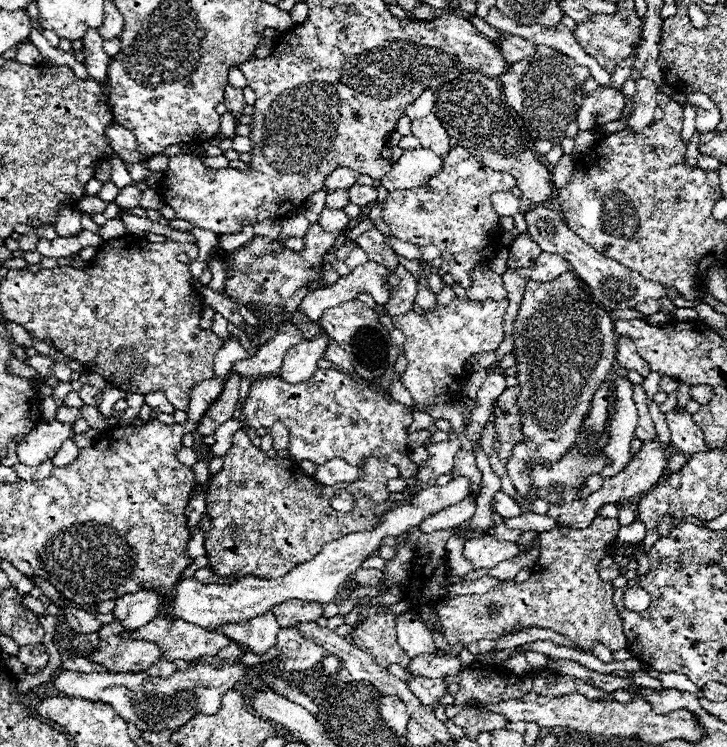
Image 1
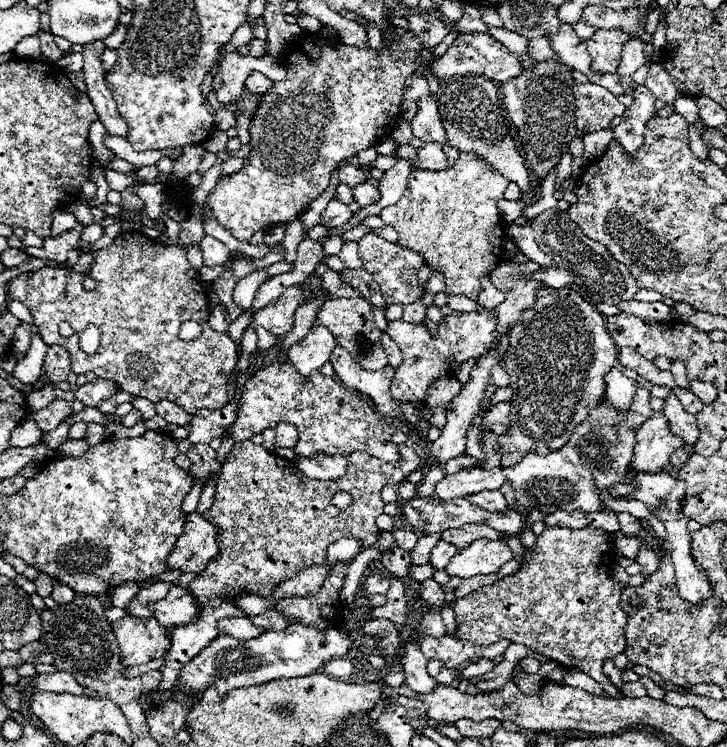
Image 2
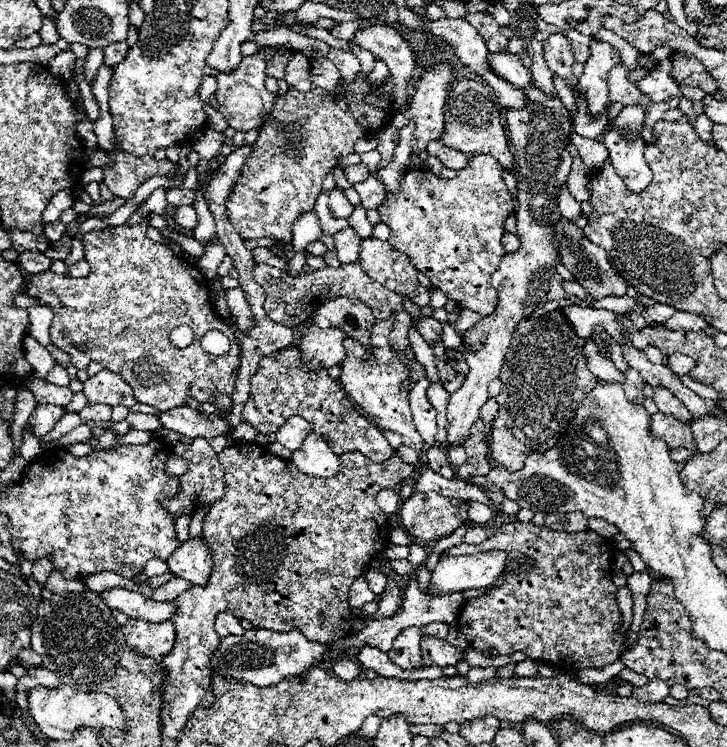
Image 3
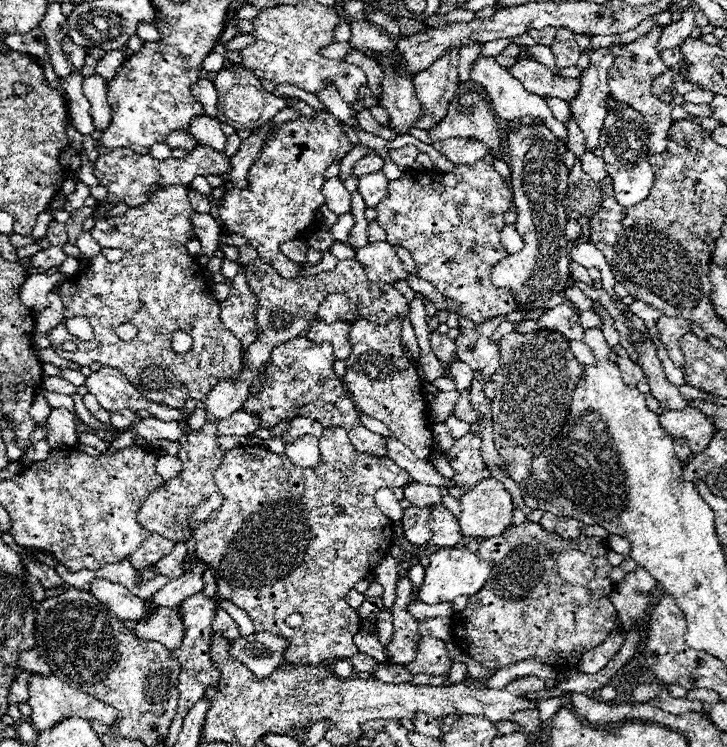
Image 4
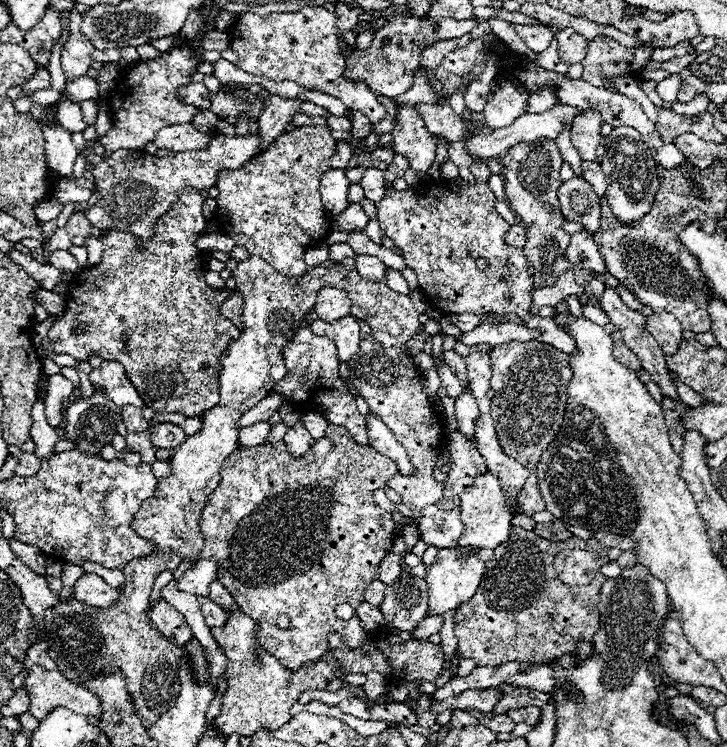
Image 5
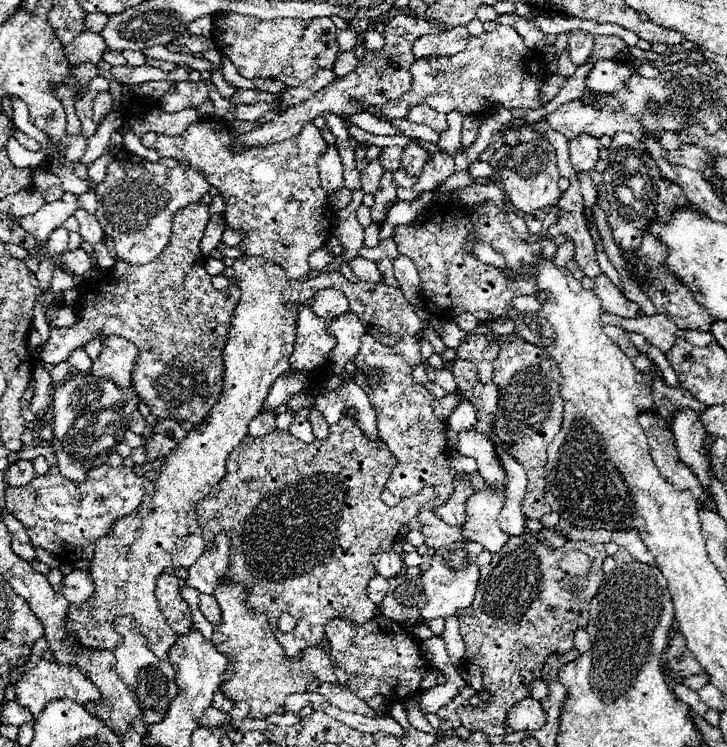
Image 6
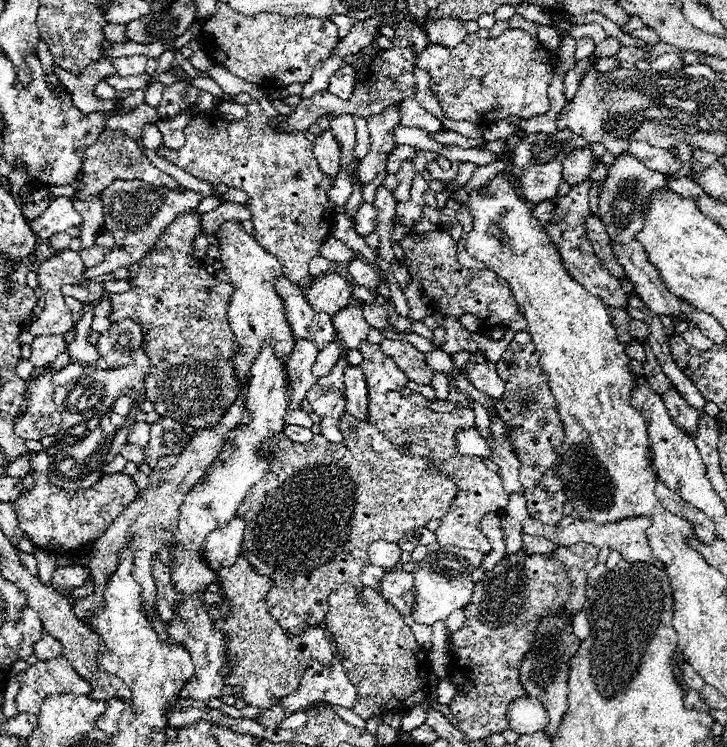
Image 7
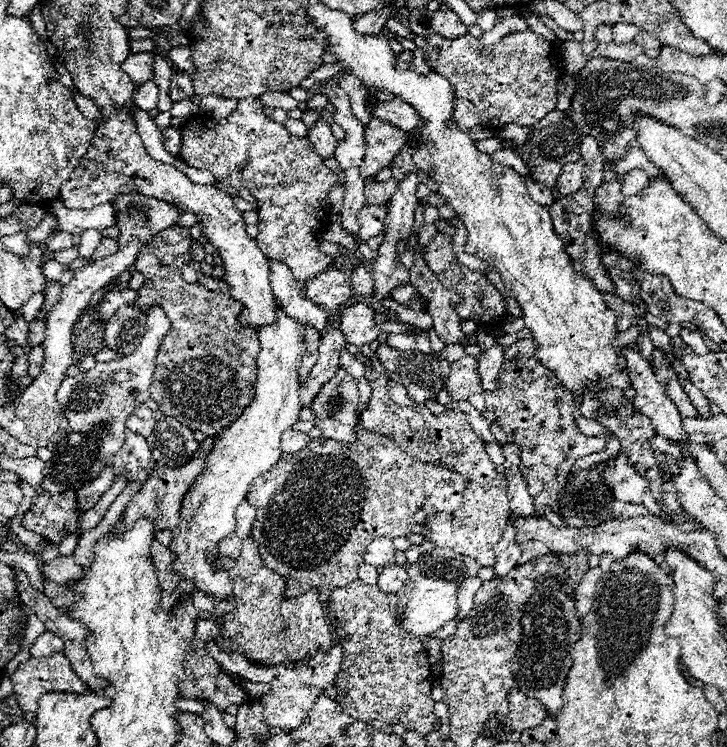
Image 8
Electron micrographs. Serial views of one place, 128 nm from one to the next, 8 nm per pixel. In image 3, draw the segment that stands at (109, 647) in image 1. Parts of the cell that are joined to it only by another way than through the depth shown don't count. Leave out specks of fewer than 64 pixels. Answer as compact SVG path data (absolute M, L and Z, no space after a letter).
M130 618L124 626L120 626L120 630L126 638L126 646L140 656L162 658L172 650L176 640L176 630L172 622L154 624Z

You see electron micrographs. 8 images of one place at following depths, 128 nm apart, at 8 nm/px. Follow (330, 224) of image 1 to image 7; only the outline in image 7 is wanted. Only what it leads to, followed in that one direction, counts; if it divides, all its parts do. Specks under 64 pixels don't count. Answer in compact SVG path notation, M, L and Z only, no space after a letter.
M324 130L318 136L318 140L314 144L314 154L316 154L316 162L318 162L320 170L328 178L336 178L338 166L340 166L340 146L338 146L336 138L332 136L332 132Z

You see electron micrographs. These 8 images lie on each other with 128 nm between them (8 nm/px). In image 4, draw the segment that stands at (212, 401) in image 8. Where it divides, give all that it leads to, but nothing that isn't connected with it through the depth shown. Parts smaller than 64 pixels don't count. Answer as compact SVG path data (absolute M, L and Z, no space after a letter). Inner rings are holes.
M168 186L150 196L150 200L138 208L130 208L126 214L98 220L96 226L90 230L92 238L106 248L118 248L122 250L120 262L108 262L108 258L100 252L98 256L88 258L86 266L80 274L76 274L72 280L58 284L54 290L58 292L60 300L64 302L64 318L84 316L92 324L94 338L90 342L84 342L76 336L72 336L64 324L58 324L54 330L50 330L48 340L52 342L52 348L58 356L78 362L80 366L90 366L92 362L100 362L102 366L110 366L116 370L122 370L126 374L128 382L136 386L138 394L150 402L166 404L170 408L180 408L186 404L188 398L194 400L206 400L210 388L214 388L220 380L236 380L242 370L242 358L240 358L240 340L224 328L220 322L220 304L212 296L212 288L206 282L204 268L186 252L188 236L192 234L190 226L190 214L194 212L188 196L186 186ZM130 322L138 328L138 336L134 340L120 340L116 336L116 326ZM174 330L186 330L192 338L192 350L186 354L178 354L172 350L172 332ZM66 340L74 340L78 350L66 352L62 350L62 344Z

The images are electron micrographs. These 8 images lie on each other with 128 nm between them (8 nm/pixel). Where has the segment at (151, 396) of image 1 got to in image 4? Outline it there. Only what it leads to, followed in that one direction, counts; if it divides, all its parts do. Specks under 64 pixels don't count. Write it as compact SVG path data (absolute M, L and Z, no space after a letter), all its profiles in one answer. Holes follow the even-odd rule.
M196 408L190 416L188 416L188 422L186 422L186 428L184 428L184 434L192 434L192 432L198 432L202 426L206 424L206 410L200 410ZM238 410L230 418L218 420L216 428L218 428L218 436L246 436L258 430L258 424L260 424L258 416L250 416L248 412Z

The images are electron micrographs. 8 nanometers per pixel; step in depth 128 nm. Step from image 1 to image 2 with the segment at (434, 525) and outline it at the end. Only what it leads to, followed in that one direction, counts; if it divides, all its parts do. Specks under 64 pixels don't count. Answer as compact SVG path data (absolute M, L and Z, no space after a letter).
M396 530L394 532L394 540L396 546L400 546L402 550L414 550L416 542L418 542L418 532L410 532L410 530Z

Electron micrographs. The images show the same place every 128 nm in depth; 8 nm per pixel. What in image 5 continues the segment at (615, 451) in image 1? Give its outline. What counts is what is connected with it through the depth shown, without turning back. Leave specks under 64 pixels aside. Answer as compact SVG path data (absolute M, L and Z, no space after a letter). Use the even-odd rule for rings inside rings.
M474 162L470 166L474 182L464 182L460 176L454 178L454 184L460 186L460 194L444 182L424 184L424 194L414 186L406 190L388 188L382 202L376 202L376 220L384 236L394 240L402 248L402 258L410 270L418 276L418 286L426 294L426 300L432 308L452 314L516 314L524 320L526 326L538 328L542 334L540 342L554 344L566 354L574 354L576 342L566 332L562 332L550 318L528 316L532 306L532 270L520 248L508 246L502 238L510 224L500 218L494 208L494 194L488 188L488 178L492 176L486 162ZM478 258L486 258L490 266L486 270L476 266ZM500 276L510 276L508 282L500 282Z

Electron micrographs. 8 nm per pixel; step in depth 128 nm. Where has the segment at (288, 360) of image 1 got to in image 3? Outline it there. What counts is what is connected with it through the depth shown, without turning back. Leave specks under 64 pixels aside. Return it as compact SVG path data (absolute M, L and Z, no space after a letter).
M318 326L308 328L306 334L298 340L298 352L302 362L310 370L322 370L340 364L344 358L344 338L346 336L342 334L342 330Z

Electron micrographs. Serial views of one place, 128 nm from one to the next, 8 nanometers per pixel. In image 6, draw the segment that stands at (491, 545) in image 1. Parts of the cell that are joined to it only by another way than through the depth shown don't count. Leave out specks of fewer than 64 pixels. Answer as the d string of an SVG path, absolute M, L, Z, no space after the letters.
M454 542L448 544L440 550L436 550L436 554L432 556L432 564L430 568L422 574L422 582L426 586L426 596L428 596L428 604L422 608L422 618L434 620L438 616L446 618L446 616L454 616L454 612L458 608L466 608L472 604L474 594L476 594L476 586L478 586L478 578L480 578L480 568L476 564L476 556L482 552L484 548L478 546L476 542Z

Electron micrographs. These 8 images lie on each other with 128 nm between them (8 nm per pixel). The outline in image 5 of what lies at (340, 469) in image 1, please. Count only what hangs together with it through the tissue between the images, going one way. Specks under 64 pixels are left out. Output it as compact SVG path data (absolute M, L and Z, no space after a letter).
M298 422L296 426L292 426L286 436L284 436L284 442L286 442L286 448L288 452L294 456L294 458L302 458L310 446L314 444L314 438L308 434L308 430Z

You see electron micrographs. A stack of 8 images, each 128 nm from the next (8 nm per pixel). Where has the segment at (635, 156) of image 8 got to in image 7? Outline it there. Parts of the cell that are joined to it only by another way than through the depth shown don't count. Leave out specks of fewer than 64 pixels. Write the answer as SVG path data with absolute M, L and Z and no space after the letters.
M630 142L630 152L644 162L644 166L650 166L650 170L658 170L662 174L676 174L682 168L682 160L664 148L648 146L646 142Z

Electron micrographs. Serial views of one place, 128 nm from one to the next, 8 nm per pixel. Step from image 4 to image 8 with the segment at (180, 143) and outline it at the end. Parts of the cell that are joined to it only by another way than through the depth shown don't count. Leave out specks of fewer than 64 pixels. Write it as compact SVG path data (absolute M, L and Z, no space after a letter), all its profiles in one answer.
M258 98L240 100L238 108L226 118L212 118L200 114L188 120L182 126L182 150L178 158L190 164L192 168L210 170L216 182L228 182L236 190L246 188L252 192L258 204L259 220L265 221L258 222L258 248L266 250L272 260L284 262L296 282L306 284L310 278L314 278L314 274L320 274L332 264L332 258L318 250L318 234L328 224L328 192L332 186L338 184L338 174L324 166L324 160L314 152L312 142L308 138L292 136L282 124L264 116Z

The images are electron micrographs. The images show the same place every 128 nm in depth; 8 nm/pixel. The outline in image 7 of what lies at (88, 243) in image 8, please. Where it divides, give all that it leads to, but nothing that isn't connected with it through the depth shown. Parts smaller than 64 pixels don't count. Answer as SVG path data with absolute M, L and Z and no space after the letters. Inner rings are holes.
M92 198L88 202L76 202L74 200L74 210L80 212L80 216L84 218L84 228L82 228L82 234L80 234L82 248L90 248L90 246L84 244L84 240L94 242L98 230L102 228L102 204L100 204L100 198ZM90 236L94 236L94 240Z

